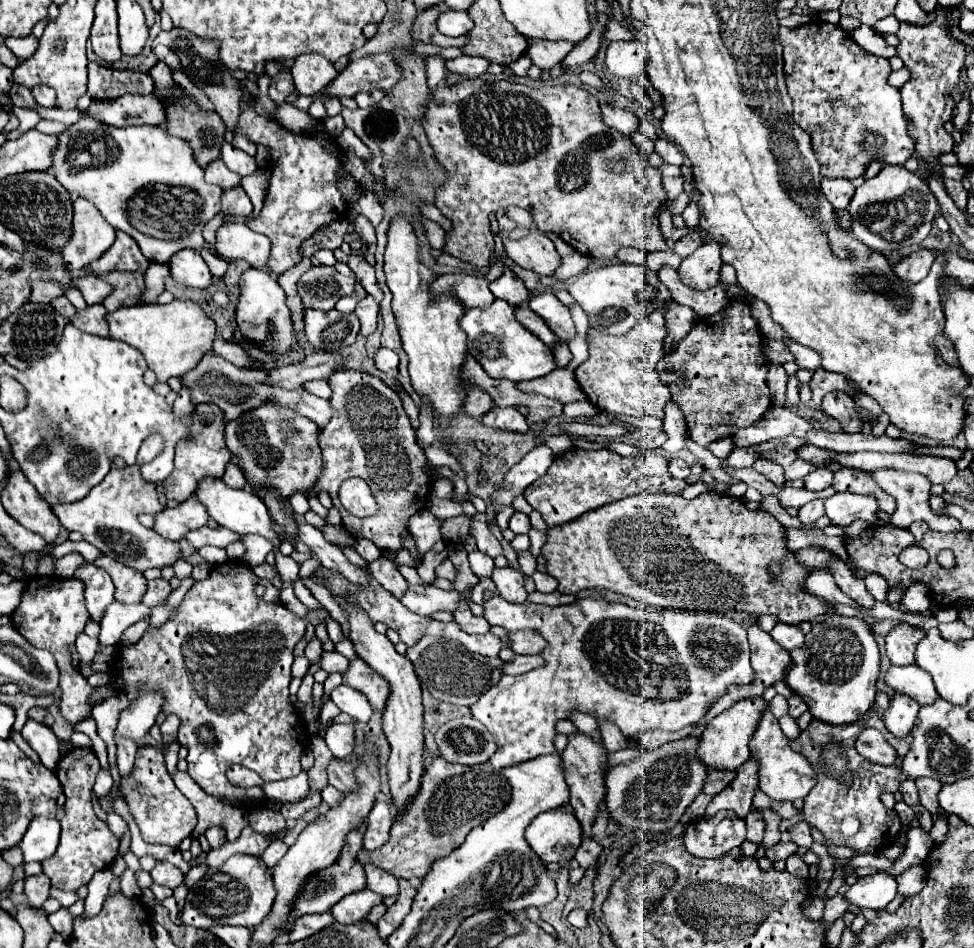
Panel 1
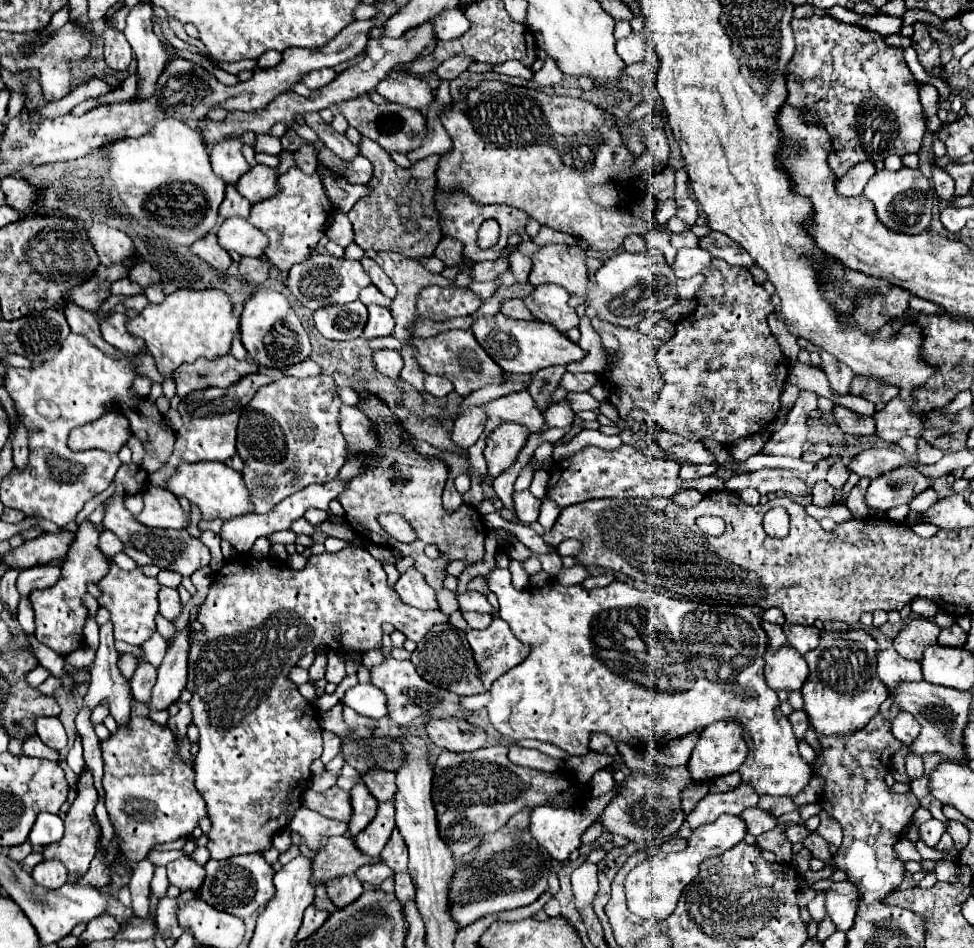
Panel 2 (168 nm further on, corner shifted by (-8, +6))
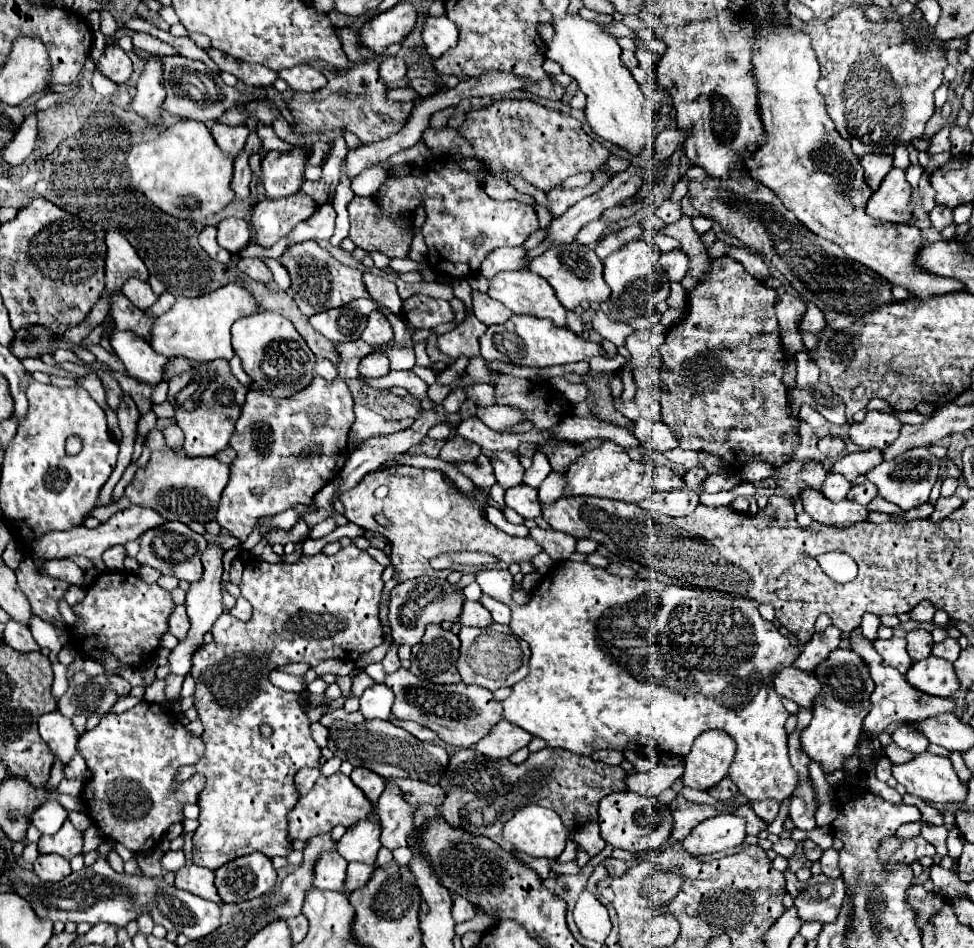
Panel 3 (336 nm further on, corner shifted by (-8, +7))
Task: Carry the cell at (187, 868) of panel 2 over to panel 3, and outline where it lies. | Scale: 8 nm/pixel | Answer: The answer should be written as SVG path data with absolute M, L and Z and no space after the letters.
M184 865L178 873L176 873L176 887L184 889L192 895L198 895L202 899L214 901L214 903L222 903L216 887L214 887L214 873L208 869L200 869L198 865Z

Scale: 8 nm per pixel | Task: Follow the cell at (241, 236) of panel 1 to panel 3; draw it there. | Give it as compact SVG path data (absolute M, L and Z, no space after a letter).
M222 219L218 223L218 243L228 249L232 255L236 255L240 249L244 249L250 241L248 223L244 219Z

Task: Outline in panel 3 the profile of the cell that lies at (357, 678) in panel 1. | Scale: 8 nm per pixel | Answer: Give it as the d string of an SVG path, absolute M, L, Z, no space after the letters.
M398 669L396 673L386 677L386 685L394 691L396 701L392 713L398 719L414 721L422 727L430 727L440 741L454 747L472 747L482 737L490 733L490 729L502 719L502 705L494 699L492 691L466 685L466 683L452 683L452 685L434 685L428 681L420 681L406 669Z

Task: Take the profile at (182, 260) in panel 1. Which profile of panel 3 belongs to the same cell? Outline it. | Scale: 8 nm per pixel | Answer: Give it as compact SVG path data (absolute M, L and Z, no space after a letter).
M204 227L202 233L198 235L198 243L200 247L216 261L220 263L228 263L230 261L230 253L226 249L222 249L216 241L216 227Z

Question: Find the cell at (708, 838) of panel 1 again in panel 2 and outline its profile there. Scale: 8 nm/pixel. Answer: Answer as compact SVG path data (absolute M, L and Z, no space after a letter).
M724 814L716 822L704 824L700 828L696 828L692 832L692 836L688 838L686 850L676 853L658 852L658 854L646 858L642 864L638 864L626 876L624 892L626 892L626 900L628 900L628 910L634 912L636 916L650 918L650 920L664 920L664 918L668 918L674 912L676 902L678 902L684 886L690 884L696 878L698 864L704 858L724 854L726 850L730 850L732 846L736 846L738 842L742 842L744 836L746 836L746 832L748 830L746 830L744 820L740 816Z

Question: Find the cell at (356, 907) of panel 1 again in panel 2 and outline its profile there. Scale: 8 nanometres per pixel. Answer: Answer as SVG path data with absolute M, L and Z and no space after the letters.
M334 878L328 882L328 898L336 908L350 906L368 890L376 890L376 886L360 882L358 878Z

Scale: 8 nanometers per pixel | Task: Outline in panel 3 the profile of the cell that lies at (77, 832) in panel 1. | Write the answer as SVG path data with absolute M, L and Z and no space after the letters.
M66 819L56 835L40 837L38 851L40 854L58 853L66 859L72 859L74 855L82 853L82 833L72 827L70 819Z

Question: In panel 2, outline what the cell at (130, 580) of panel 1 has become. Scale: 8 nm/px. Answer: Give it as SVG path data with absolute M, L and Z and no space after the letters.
M110 560L110 572L98 582L98 588L102 590L102 596L98 598L98 604L104 606L110 612L110 618L114 622L114 638L124 640L128 644L140 646L144 640L152 636L156 630L154 618L158 614L158 580L148 578L142 574L140 568L134 568L132 572L122 570L114 560Z

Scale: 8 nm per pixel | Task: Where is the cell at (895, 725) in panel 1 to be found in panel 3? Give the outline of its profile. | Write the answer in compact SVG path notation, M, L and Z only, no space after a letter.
M898 725L898 729L892 733L892 739L898 747L910 751L910 753L924 753L930 745L930 741L922 735L922 733L916 733L914 729L910 729L908 725Z

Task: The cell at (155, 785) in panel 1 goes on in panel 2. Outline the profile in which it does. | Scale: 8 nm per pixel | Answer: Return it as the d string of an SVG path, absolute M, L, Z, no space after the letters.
M134 716L134 718L130 718L130 730L118 728L118 732L112 734L108 740L104 740L100 746L102 746L102 758L104 758L106 810L110 814L116 834L122 840L120 842L122 854L130 862L144 860L154 844L174 842L182 836L192 834L192 830L198 826L200 818L208 816L206 802L194 786L194 770L188 768L180 760L176 738L168 726L160 726L160 724L152 722L150 718Z

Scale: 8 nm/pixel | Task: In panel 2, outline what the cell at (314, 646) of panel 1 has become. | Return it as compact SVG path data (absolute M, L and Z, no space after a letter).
M318 654L316 656L316 660L314 660L314 664L309 668L309 677L310 680L318 681L324 678L326 672L326 656L322 656L322 654Z

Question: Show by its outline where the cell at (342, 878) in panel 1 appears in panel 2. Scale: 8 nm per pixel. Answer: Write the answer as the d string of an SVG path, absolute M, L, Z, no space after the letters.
M364 784L354 786L354 790L350 792L350 802L352 802L352 818L348 822L350 834L354 838L354 834L360 834L360 830L364 830L376 816L378 810L378 802L372 800L372 794L368 794L368 790L364 790Z

